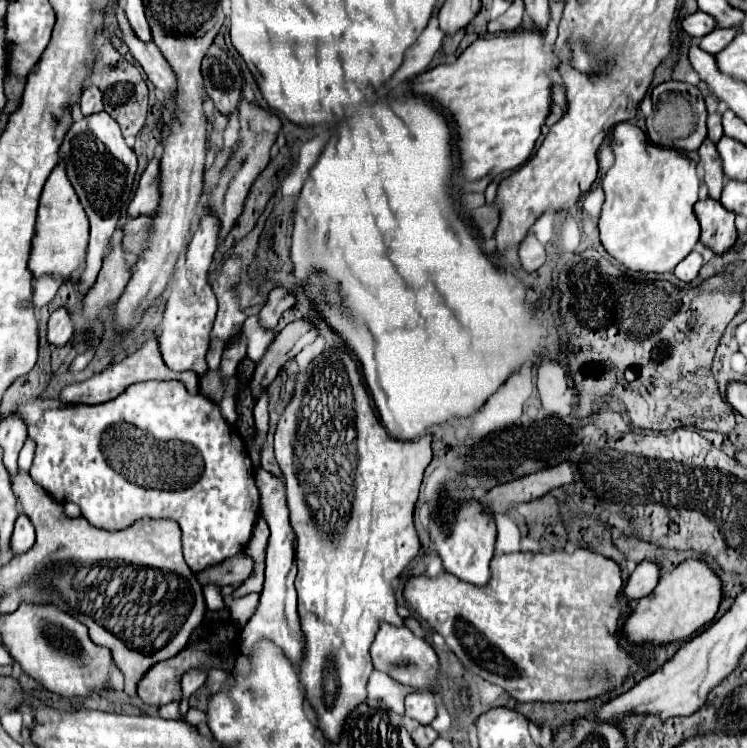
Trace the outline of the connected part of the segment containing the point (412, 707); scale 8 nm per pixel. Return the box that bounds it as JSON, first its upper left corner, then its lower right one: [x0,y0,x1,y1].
[406,692,438,724]

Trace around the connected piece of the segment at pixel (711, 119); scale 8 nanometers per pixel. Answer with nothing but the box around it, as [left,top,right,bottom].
[706,96,722,142]

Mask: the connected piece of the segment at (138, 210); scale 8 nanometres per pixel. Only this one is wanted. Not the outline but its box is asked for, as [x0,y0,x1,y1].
[128,158,160,218]

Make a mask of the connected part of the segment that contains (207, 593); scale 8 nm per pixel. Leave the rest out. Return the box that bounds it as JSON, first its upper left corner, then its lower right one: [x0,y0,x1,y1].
[204,586,226,610]

